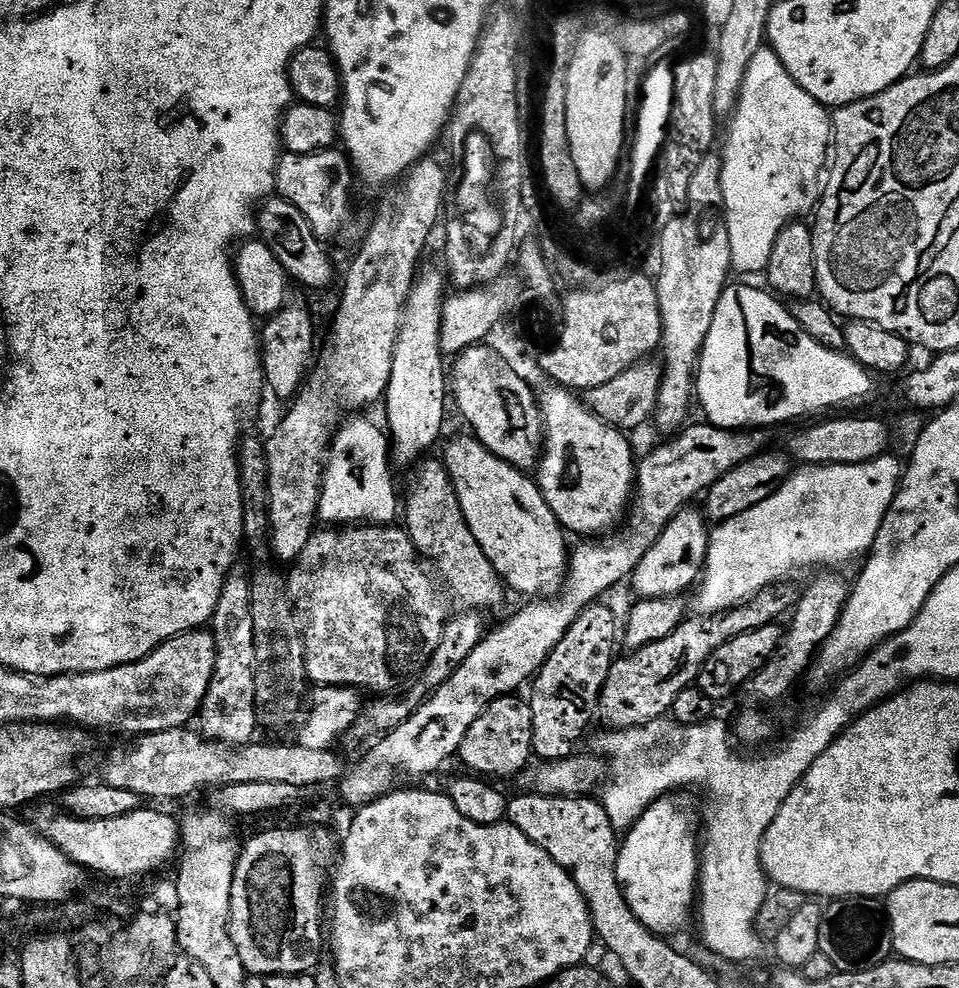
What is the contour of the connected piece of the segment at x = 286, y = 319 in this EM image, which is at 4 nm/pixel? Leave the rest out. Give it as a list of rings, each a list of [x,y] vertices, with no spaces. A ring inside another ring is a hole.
[[[285,303],[284,307],[275,316],[267,317],[265,324],[268,325],[265,328],[263,325],[262,331],[258,336],[258,343],[261,350],[260,362],[264,370],[264,383],[267,391],[269,393],[273,392],[280,400],[289,399],[288,401],[291,401],[299,393],[302,385],[305,383],[306,377],[310,372],[310,357],[318,346],[318,340],[316,344],[316,330],[312,326],[311,314],[302,305],[292,303]]]

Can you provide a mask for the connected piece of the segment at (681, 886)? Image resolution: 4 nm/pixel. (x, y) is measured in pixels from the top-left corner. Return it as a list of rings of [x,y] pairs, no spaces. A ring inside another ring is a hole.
[[[680,794],[661,796],[649,806],[627,829],[625,838],[620,844],[618,854],[618,882],[624,892],[630,910],[650,931],[658,936],[672,938],[675,932],[680,932],[688,923],[694,920],[694,905],[698,900],[698,877],[700,875],[700,848],[698,847],[698,824],[692,821],[688,808]]]

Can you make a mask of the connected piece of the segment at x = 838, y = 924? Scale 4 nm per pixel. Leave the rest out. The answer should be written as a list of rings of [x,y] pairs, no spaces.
[[[870,896],[836,898],[825,903],[822,927],[818,929],[818,946],[819,951],[834,962],[838,972],[874,970],[874,966],[893,959],[892,927],[885,905]]]

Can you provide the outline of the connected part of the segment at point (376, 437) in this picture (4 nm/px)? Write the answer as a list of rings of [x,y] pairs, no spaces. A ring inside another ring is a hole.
[[[353,415],[341,423],[328,449],[318,513],[319,519],[328,526],[388,526],[398,516],[389,437],[381,425],[379,428],[374,421],[360,416],[363,415]]]

